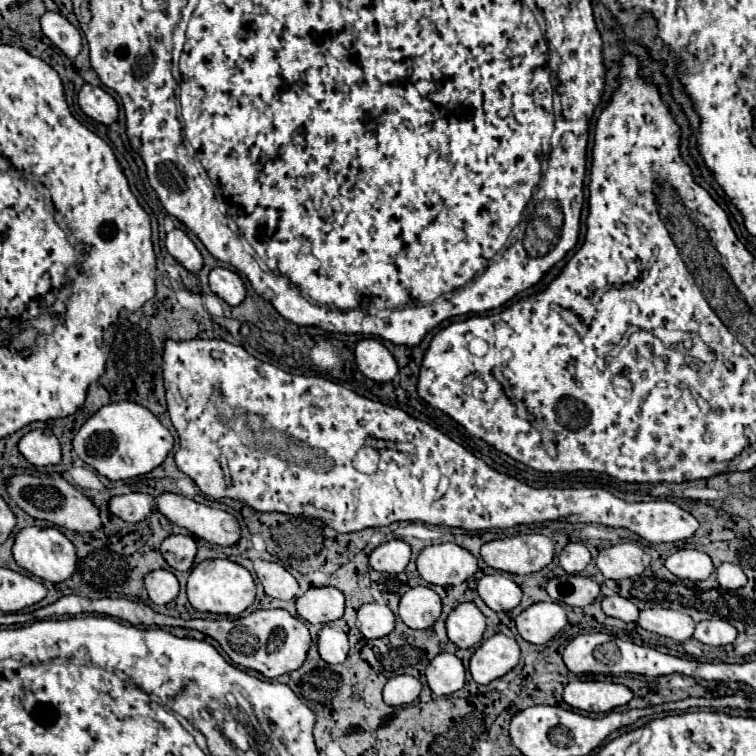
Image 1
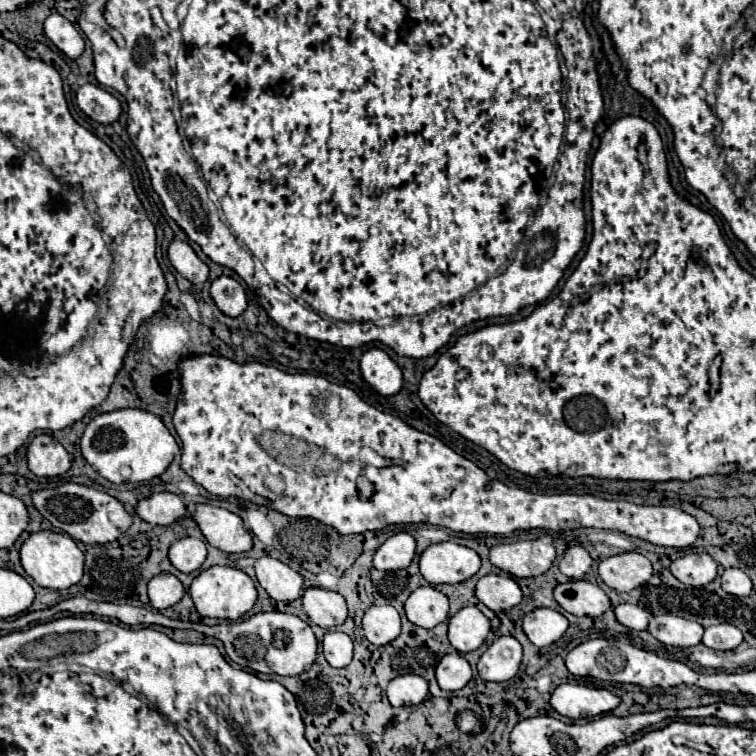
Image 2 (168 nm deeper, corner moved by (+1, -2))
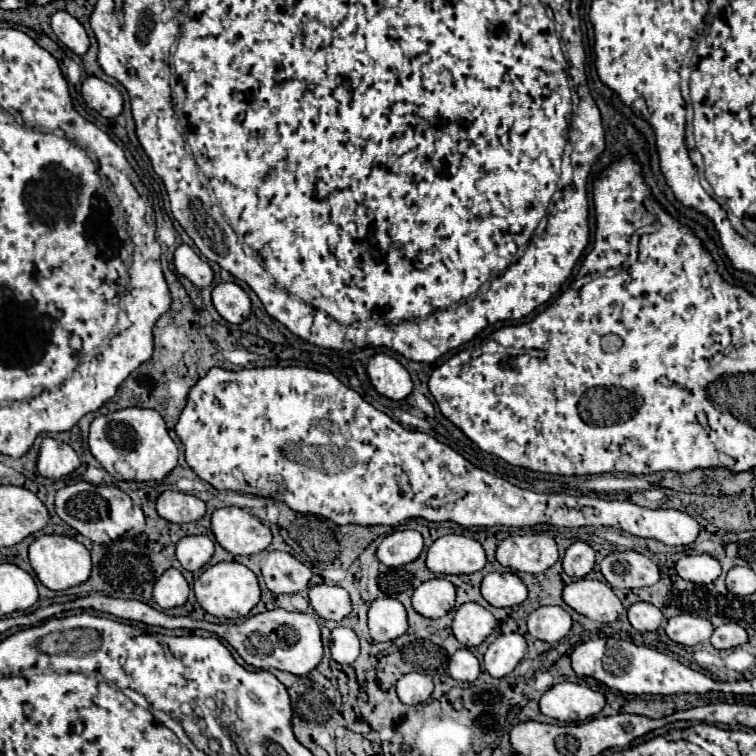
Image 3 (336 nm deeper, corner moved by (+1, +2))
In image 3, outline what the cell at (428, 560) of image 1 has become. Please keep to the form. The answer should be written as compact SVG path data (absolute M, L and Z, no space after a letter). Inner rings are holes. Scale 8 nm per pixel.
M448 534L438 538L426 556L426 566L434 574L472 574L486 564L484 548L462 534Z

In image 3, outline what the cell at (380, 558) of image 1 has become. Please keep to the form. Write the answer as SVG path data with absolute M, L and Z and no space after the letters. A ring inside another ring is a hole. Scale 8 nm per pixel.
M400 530L386 536L378 546L378 560L386 566L404 566L422 552L422 534L416 530Z

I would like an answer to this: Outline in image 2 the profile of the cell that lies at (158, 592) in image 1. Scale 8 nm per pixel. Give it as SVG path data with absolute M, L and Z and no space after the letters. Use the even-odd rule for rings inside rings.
M158 574L148 582L148 596L150 596L150 604L156 610L164 610L182 600L184 586L172 574Z

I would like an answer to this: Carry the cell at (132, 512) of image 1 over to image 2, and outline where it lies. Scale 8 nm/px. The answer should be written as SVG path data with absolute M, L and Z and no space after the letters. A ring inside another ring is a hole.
M160 492L160 494L152 494L146 500L138 502L138 516L142 520L146 520L148 524L174 524L182 518L186 518L188 514L188 502L172 492Z

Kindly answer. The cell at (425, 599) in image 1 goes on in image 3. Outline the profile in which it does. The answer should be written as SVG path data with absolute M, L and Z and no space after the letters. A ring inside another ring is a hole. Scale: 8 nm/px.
M444 578L422 582L412 594L412 606L424 618L442 618L454 608L456 590Z

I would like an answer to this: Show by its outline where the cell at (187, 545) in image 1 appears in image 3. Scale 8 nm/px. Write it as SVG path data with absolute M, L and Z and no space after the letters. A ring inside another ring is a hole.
M186 536L176 544L176 558L186 570L200 570L214 554L214 544L208 536Z

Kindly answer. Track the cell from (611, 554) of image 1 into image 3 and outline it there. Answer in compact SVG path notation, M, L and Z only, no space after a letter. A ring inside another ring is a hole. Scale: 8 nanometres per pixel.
M612 552L600 562L600 572L612 588L644 588L658 582L658 566L640 552Z

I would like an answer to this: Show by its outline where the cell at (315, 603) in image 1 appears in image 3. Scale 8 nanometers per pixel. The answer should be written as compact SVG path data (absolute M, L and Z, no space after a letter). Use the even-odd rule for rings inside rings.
M326 584L312 586L310 592L308 592L308 598L310 598L310 604L312 604L314 612L322 620L340 622L352 610L348 592L344 588L338 588L338 586L326 586Z

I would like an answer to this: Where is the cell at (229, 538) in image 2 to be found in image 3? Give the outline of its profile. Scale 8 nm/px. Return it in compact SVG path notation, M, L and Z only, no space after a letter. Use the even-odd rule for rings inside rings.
M242 508L214 510L212 532L218 544L232 554L258 554L272 542L270 528Z

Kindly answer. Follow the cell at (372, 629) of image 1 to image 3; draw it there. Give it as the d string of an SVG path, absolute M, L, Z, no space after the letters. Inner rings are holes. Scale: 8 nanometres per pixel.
M394 598L374 600L368 610L368 628L376 642L390 642L402 636L408 628L404 606Z

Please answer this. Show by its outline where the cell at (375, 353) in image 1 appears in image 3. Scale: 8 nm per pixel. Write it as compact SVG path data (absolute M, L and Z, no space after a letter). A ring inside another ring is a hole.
M374 354L368 360L366 372L376 392L390 400L402 400L412 392L412 380L408 370L392 356Z

